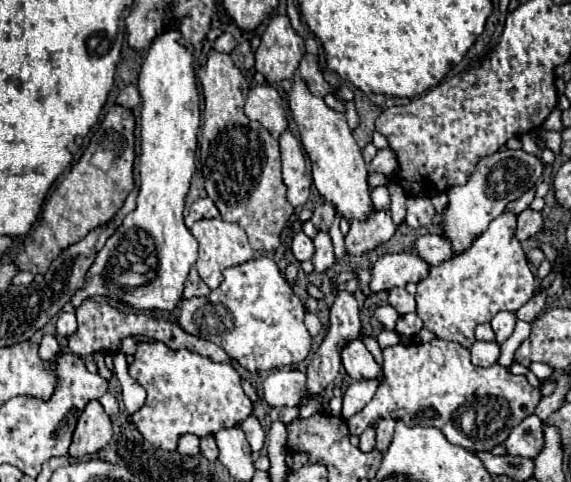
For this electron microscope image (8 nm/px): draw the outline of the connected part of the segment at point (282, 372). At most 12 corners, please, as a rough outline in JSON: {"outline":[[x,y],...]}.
{"outline":[[277,369],[263,381],[271,407],[297,407],[305,373]]}

